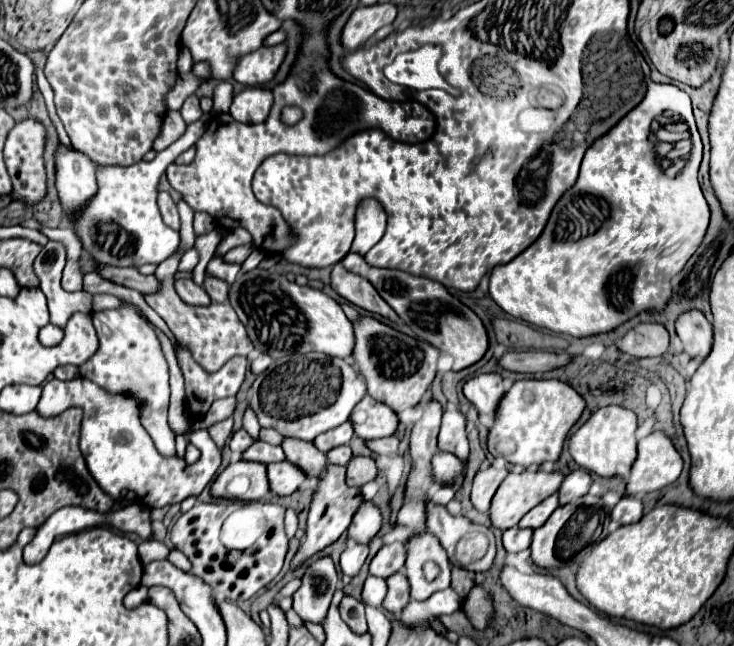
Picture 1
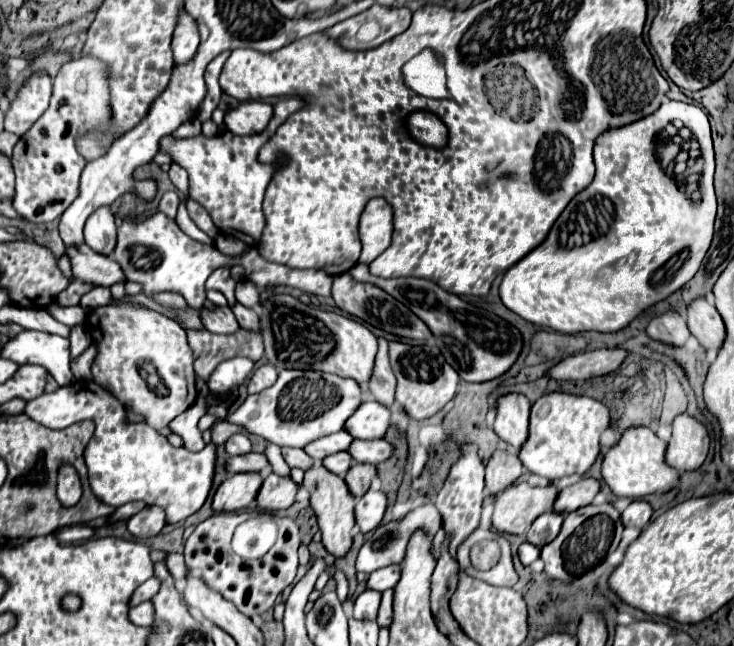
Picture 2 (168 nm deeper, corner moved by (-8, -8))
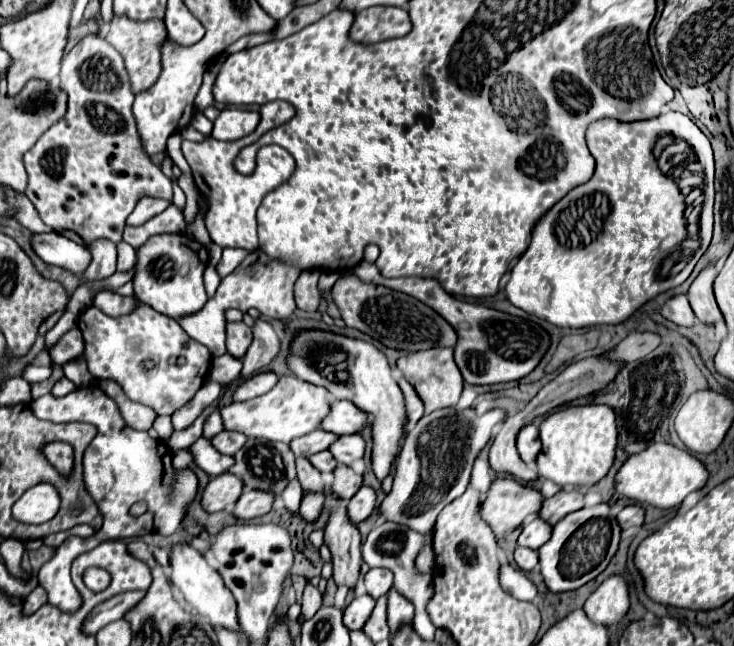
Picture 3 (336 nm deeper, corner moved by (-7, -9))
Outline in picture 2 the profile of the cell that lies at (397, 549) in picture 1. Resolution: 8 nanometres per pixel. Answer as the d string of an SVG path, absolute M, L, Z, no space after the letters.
M388 565L384 569L372 571L368 581L366 581L366 587L374 589L374 591L380 591L380 593L386 591L386 589L392 589L400 579L400 571L402 571L400 565Z

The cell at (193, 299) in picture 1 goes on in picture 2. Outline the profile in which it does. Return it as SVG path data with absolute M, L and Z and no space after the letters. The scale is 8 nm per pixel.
M216 307L216 311L200 309L204 311L204 325L210 333L222 333L222 335L232 335L240 329L234 313L230 307Z

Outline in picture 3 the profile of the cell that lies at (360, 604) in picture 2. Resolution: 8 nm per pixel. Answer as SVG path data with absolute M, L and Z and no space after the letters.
M361 594L357 596L343 612L343 624L349 628L349 630L359 630L365 626L365 622L369 620L371 612L375 608L375 600L367 594Z

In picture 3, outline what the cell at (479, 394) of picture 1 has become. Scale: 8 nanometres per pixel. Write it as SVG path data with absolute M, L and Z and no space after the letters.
M527 424L527 426L523 426L523 428L519 430L517 450L519 450L519 456L521 456L525 462L535 462L539 450L541 450L539 432L537 432L537 426L535 426L535 424Z

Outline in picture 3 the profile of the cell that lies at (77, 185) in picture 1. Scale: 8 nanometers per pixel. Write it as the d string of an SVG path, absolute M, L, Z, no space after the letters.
M95 240L95 244L91 244L91 254L93 262L87 268L87 272L81 276L81 280L99 280L115 272L117 248L111 240Z

